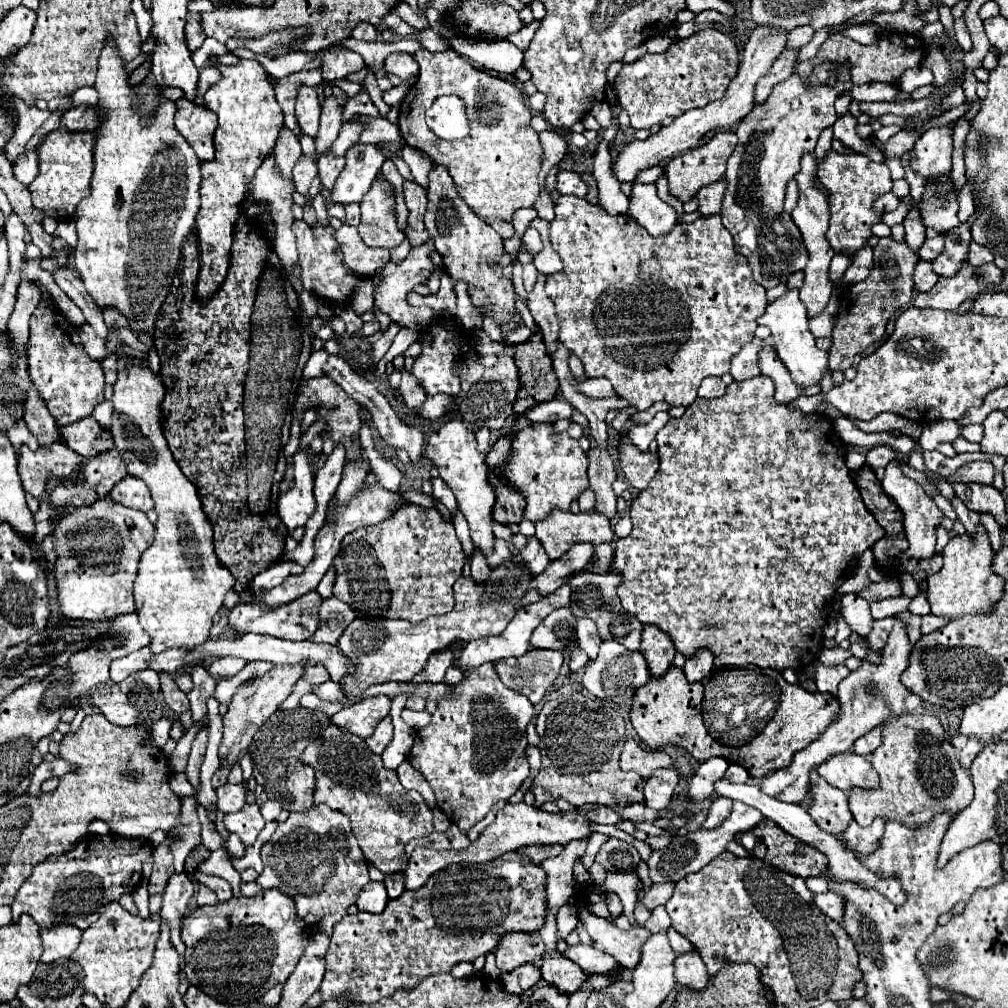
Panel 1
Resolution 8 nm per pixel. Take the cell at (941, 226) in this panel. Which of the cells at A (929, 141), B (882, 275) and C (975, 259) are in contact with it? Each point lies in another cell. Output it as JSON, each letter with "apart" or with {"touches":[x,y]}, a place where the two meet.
{"A":{"touches":[937,175]},"B":"apart","C":"apart"}

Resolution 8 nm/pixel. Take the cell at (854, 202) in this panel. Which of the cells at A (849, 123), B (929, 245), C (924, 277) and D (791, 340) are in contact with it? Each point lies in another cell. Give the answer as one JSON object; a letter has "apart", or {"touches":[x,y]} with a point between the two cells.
{"A":{"touches":[869,157]},"B":"apart","C":"apart","D":"apart"}

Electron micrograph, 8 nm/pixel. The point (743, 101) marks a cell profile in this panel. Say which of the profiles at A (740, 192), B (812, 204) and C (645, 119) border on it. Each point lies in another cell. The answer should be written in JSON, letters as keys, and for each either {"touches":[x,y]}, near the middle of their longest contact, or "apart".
{"A":{"touches":[744,118]},"B":"apart","C":{"touches":[718,98]}}

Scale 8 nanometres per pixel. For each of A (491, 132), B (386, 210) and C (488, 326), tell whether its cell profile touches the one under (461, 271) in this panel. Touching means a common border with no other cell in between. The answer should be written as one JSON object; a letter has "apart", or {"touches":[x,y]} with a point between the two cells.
{"A":{"touches":[458,194]},"B":"apart","C":{"touches":[495,324]}}

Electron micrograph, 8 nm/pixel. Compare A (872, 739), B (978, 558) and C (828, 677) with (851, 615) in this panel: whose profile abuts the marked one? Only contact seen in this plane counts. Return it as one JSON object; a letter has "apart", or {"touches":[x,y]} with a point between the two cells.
{"A":"apart","B":"apart","C":"apart"}

